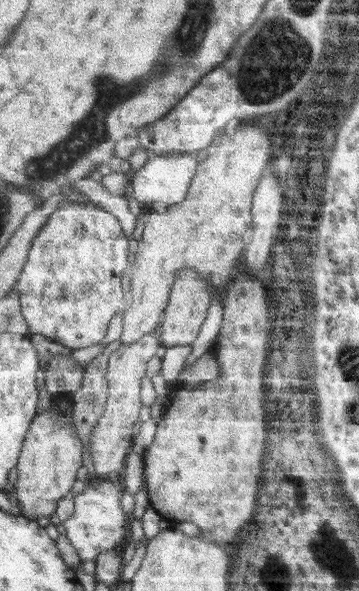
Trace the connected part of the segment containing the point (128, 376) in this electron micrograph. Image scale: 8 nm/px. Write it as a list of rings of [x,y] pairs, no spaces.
[[[149,333],[134,343],[119,347],[110,355],[107,374],[109,381],[108,403],[101,417],[101,421],[93,433],[93,444],[90,449],[93,464],[95,465],[95,478],[106,480],[107,477],[110,477],[110,475],[116,471],[121,475],[123,475],[125,471],[125,465],[131,453],[132,439],[134,439],[134,423],[140,419],[140,411],[142,411],[143,401],[141,400],[141,389],[143,379],[146,377],[146,367],[148,367],[148,361],[156,356],[156,351],[160,349],[161,345],[159,334]]]

